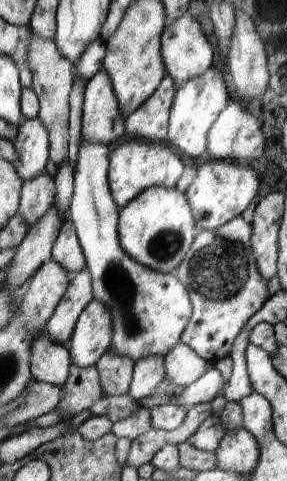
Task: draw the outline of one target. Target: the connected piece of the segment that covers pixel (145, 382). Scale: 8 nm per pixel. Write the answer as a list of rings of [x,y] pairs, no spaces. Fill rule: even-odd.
[[[147,355],[137,359],[129,385],[131,399],[137,401],[154,393],[156,385],[164,376],[165,359],[161,355]]]

